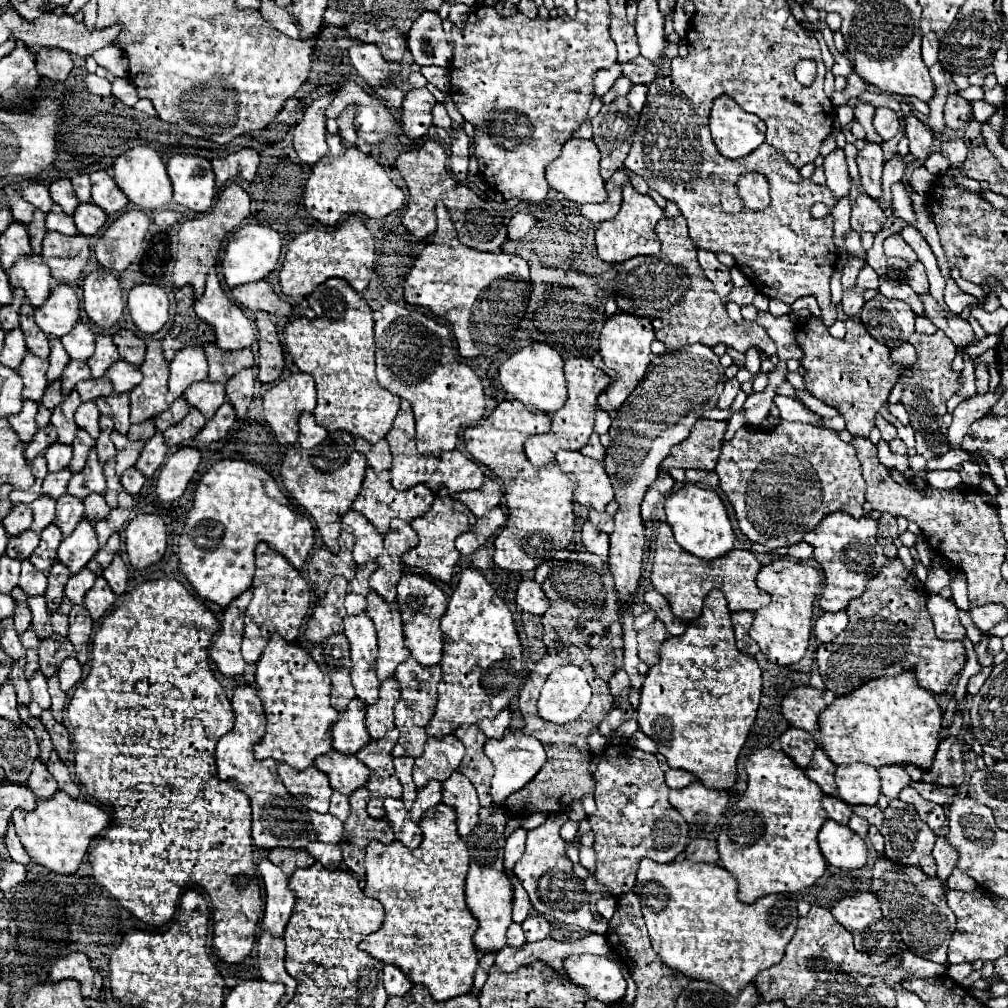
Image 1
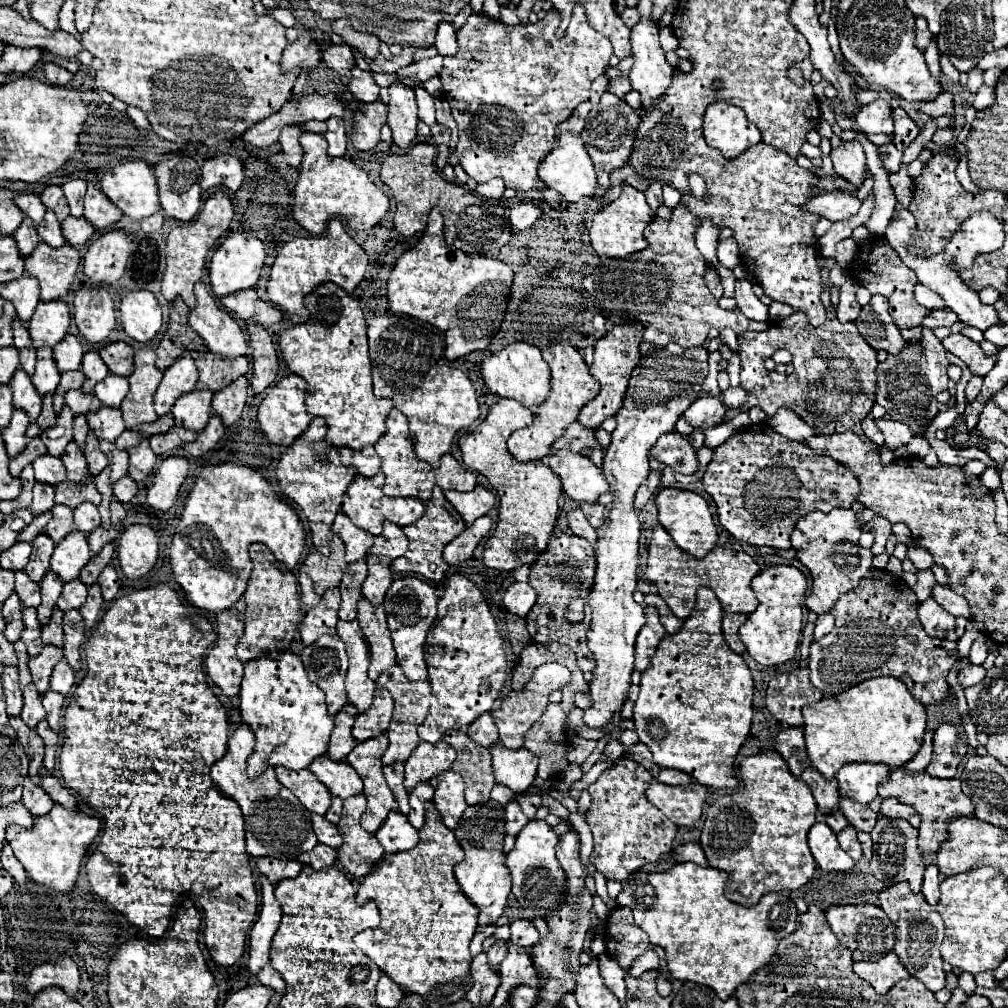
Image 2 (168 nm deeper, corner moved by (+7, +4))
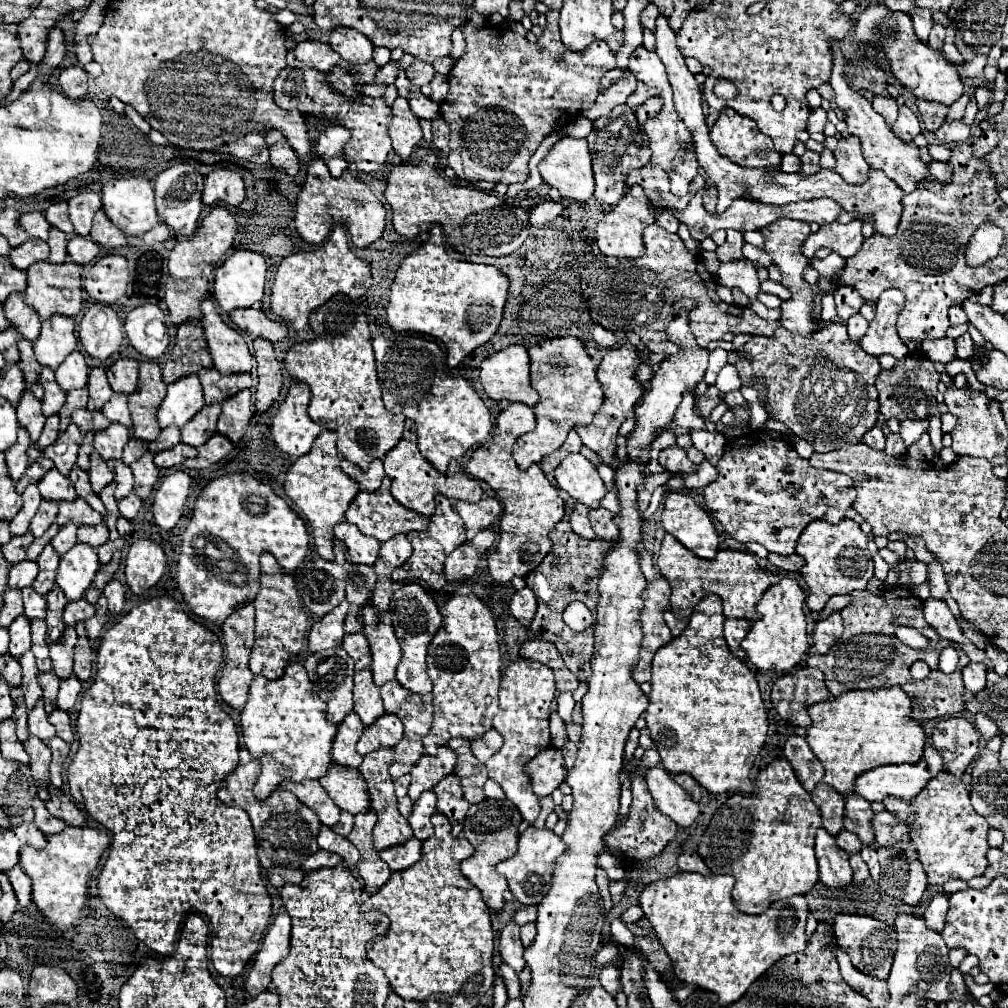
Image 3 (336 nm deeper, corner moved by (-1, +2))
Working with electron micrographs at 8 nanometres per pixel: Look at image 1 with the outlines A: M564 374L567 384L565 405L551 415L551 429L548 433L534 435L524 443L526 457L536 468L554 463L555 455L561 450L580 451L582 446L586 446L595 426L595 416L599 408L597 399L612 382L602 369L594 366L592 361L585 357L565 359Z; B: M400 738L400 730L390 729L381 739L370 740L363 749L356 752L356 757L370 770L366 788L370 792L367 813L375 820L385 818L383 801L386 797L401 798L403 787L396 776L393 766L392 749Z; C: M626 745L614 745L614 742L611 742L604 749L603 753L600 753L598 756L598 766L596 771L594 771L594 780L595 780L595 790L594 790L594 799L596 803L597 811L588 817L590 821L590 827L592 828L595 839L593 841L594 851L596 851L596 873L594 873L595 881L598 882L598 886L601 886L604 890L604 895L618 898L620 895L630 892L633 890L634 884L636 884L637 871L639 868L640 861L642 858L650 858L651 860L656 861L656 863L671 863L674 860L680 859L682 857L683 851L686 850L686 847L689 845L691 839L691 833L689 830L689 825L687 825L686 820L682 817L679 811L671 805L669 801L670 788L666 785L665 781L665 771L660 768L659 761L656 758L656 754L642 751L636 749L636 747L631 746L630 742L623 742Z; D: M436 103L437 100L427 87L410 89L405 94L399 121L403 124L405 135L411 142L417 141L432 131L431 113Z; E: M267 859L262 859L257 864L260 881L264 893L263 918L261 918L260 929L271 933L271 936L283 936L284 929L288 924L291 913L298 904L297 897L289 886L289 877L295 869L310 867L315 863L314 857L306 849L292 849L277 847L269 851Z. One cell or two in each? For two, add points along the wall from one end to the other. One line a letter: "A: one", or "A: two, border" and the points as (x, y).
A: one
B: one
C: one
D: one
E: two, border (267, 858), (274, 862), (288, 877)

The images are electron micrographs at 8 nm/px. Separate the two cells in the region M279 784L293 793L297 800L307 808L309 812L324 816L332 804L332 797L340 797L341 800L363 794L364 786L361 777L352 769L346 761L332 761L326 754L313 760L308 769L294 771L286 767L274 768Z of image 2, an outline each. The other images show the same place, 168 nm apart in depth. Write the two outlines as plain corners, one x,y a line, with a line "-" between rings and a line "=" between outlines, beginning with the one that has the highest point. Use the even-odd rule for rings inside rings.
326,754
313,760
309,771
328,789
332,797
341,800
363,794
361,777
346,761
332,761
=
286,767
274,768
279,784
293,793
309,812
324,816
332,804
332,795
308,769
294,771

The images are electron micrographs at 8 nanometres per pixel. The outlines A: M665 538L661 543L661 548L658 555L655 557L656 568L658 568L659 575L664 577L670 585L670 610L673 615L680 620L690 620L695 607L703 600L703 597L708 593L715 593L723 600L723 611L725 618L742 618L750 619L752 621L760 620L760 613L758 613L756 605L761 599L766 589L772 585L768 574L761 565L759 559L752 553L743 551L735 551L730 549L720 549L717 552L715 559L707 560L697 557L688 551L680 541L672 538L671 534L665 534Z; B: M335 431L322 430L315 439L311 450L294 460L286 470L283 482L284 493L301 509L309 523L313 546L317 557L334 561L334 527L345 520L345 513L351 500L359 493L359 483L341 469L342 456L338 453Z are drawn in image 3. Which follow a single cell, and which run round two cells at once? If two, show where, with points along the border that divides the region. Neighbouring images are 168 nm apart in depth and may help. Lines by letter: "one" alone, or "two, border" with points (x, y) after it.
A: one
B: one

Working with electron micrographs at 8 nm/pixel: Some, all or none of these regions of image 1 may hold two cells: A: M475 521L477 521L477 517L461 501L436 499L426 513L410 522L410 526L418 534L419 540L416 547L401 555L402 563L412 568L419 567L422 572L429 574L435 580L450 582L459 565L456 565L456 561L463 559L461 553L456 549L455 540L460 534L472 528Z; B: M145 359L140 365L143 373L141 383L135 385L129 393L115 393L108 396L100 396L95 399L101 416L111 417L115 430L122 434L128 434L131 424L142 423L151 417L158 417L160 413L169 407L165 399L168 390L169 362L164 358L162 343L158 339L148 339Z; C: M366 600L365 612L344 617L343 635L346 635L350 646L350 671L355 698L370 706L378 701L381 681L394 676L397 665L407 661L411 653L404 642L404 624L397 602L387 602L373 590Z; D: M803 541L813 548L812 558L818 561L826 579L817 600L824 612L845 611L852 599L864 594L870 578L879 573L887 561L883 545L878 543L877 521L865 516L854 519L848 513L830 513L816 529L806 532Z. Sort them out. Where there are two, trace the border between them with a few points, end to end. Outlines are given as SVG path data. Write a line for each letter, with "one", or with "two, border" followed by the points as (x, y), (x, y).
A: one
B: two, border (129, 393), (130, 412), (128, 420), (131, 423)
C: two, border (366, 612), (373, 622), (375, 629), (377, 650), (374, 672), (380, 682)
D: one

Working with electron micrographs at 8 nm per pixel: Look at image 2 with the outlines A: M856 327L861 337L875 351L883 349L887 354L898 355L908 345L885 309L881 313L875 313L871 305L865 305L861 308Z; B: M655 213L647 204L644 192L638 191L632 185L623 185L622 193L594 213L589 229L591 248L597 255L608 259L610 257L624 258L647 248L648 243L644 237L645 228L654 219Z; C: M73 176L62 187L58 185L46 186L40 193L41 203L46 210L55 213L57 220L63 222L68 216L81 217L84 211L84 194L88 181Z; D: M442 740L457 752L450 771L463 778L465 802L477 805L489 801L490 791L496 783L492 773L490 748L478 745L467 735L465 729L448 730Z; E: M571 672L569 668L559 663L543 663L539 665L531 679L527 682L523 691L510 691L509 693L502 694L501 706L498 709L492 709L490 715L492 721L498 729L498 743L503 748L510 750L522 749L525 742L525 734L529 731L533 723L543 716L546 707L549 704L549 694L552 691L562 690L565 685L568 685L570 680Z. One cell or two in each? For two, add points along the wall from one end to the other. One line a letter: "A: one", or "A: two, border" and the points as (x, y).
A: one
B: one
C: two, border (62, 187), (61, 190), (70, 215)
D: one
E: one

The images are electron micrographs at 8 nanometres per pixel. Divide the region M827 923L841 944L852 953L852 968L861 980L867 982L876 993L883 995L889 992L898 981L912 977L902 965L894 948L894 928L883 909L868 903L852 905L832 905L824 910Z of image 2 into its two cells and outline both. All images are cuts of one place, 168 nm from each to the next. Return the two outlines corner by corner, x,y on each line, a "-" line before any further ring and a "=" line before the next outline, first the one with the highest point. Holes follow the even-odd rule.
868,903
832,905
824,910
827,923
841,944
852,953
854,962
876,962
894,948
894,928
883,909
=
892,950
880,961
853,962
852,968
856,975
871,985
879,995
889,992
898,981
912,977

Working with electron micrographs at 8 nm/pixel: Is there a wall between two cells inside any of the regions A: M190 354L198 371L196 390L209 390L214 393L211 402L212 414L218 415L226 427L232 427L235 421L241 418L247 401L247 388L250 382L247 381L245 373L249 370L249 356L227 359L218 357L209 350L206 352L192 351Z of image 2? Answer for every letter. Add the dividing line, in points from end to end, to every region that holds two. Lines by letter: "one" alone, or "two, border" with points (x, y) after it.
A: two, border (244, 376), (235, 378), (214, 393)

